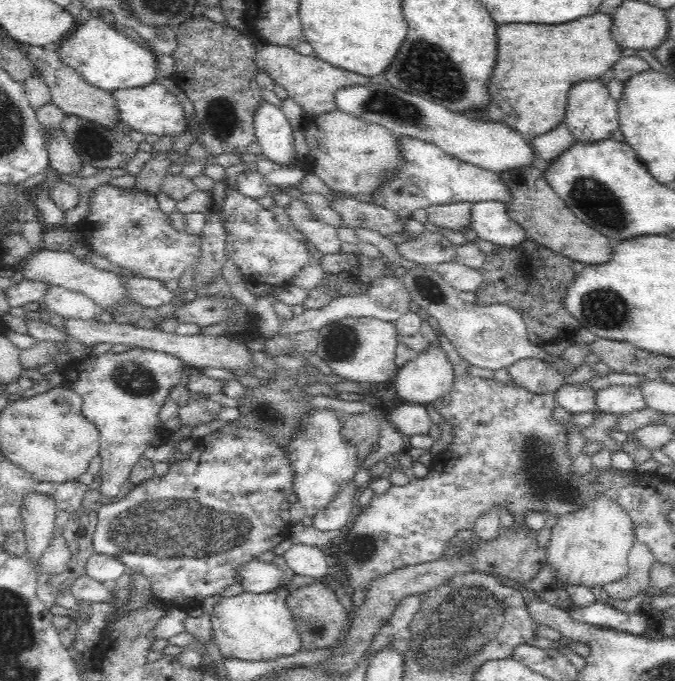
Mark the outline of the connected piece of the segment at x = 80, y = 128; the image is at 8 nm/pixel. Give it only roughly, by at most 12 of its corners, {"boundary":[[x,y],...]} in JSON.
{"boundary":[[65,114],[61,128],[84,163],[126,165],[138,152],[128,126]]}

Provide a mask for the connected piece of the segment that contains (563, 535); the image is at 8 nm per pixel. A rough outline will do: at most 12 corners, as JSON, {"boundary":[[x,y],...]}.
{"boundary":[[607,494],[558,517],[546,548],[559,585],[620,581],[636,542]]}

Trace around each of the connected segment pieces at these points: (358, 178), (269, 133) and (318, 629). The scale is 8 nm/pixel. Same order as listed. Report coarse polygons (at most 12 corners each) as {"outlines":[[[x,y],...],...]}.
{"outlines":[[[340,110],[307,117],[307,169],[367,197],[404,165],[394,133]],[[263,99],[253,120],[263,156],[299,161],[293,126],[279,105]],[[324,582],[286,598],[303,650],[332,647],[349,630]]]}

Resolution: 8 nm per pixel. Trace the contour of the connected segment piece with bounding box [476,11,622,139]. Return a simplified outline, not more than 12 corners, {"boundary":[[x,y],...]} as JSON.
{"boundary":[[612,15],[497,25],[488,108],[528,138],[622,56]]}

